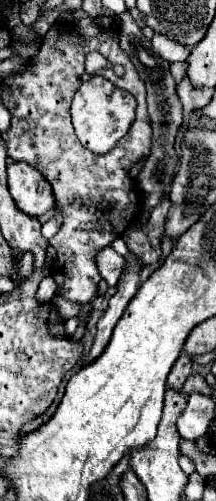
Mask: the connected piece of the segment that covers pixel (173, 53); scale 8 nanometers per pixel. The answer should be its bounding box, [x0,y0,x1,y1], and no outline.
[151,32,191,64]

